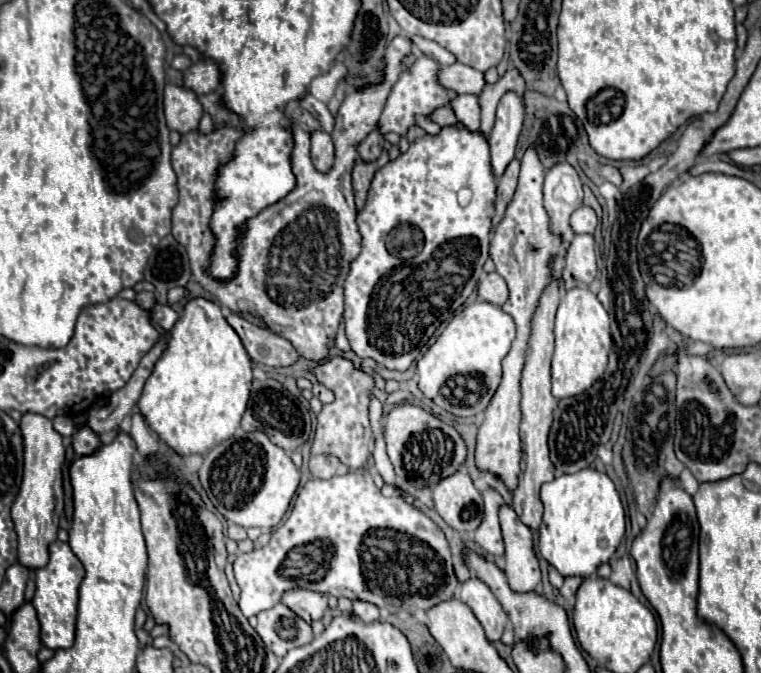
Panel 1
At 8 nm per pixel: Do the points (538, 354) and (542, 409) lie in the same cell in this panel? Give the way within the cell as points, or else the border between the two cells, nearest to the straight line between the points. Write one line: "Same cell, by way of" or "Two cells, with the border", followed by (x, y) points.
Same cell, by way of (534, 400)

